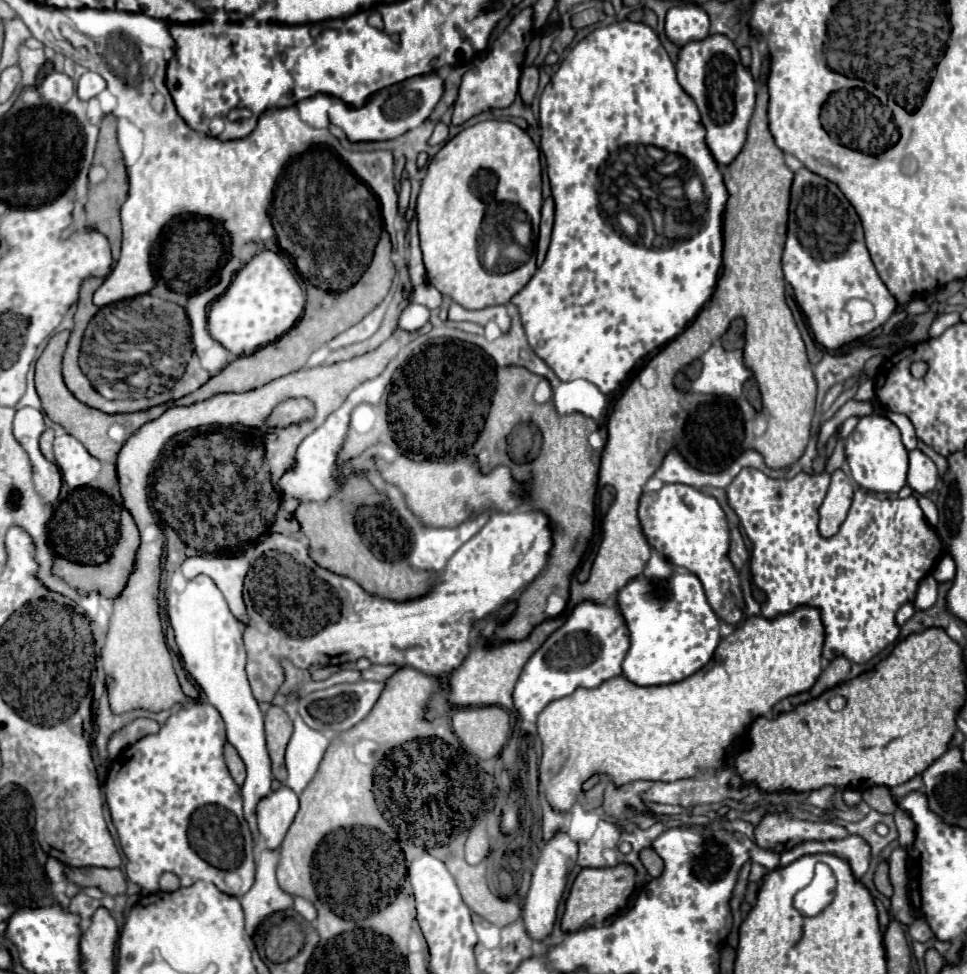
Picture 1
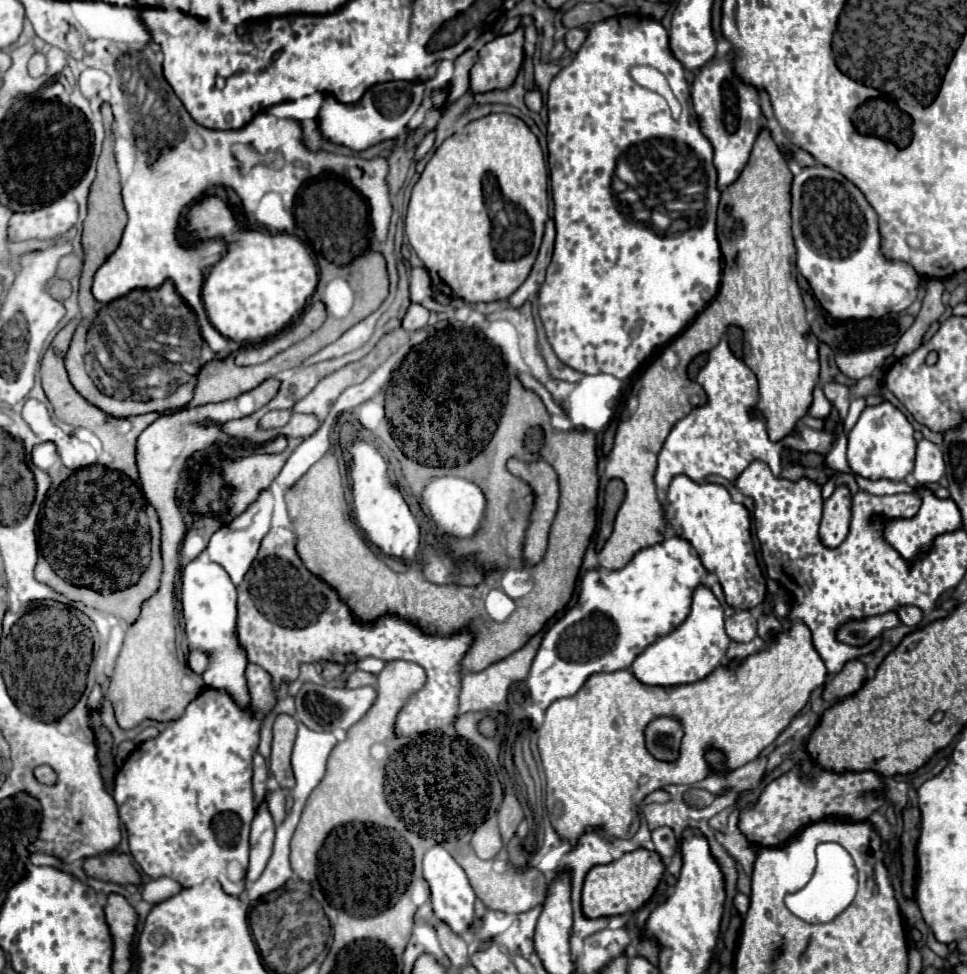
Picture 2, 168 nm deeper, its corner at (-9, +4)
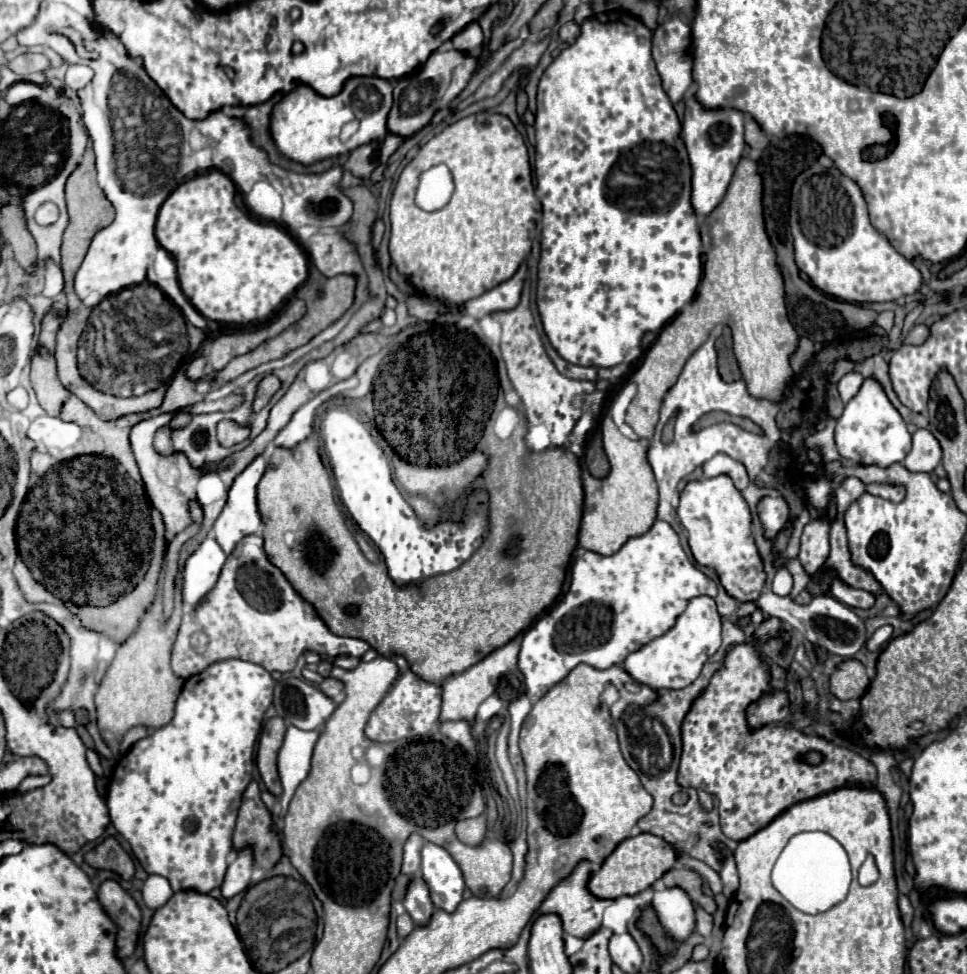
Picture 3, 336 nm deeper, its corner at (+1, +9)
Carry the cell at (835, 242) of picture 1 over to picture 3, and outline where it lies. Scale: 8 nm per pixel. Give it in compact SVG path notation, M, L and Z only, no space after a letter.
M811 164L791 184L789 230L797 248L797 266L823 294L863 304L891 302L915 294L923 284L921 270L905 260L889 240L879 234L867 214L859 186L837 168Z

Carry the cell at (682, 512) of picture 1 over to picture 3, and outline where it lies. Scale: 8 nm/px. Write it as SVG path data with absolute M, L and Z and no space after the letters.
M715 476L689 482L681 492L677 516L687 530L687 540L695 562L713 568L731 598L739 602L759 598L765 572L751 534L751 512L741 492L733 486L731 478Z

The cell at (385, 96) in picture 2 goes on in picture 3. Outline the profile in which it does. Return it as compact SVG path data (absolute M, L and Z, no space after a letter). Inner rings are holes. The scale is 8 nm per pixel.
M369 76L349 78L343 90L333 98L325 98L317 94L311 86L301 84L295 92L287 94L275 106L271 134L281 154L301 164L313 164L329 156L347 154L371 140L377 138L381 140L387 134L387 116L391 106L393 106L393 86L389 80L383 78L369 78ZM353 120L359 122L359 130L349 140L343 142L339 134L343 126Z

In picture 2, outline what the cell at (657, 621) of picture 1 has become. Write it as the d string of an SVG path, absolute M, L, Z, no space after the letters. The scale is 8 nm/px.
M697 587L689 617L669 635L651 643L631 665L633 675L645 685L687 685L705 679L725 659L731 639L725 633L723 607L707 587Z

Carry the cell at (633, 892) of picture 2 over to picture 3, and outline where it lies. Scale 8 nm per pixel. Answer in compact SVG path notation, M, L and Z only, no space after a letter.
M639 834L635 838L623 840L613 854L601 864L599 870L591 872L587 890L601 900L615 900L621 896L633 896L647 890L653 882L657 882L671 866L675 864L675 848L653 834Z

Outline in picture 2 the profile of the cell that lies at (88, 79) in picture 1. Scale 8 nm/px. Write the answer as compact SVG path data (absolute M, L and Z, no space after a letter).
M85 69L79 77L79 89L87 99L95 97L107 85L109 85L109 75L101 69Z

